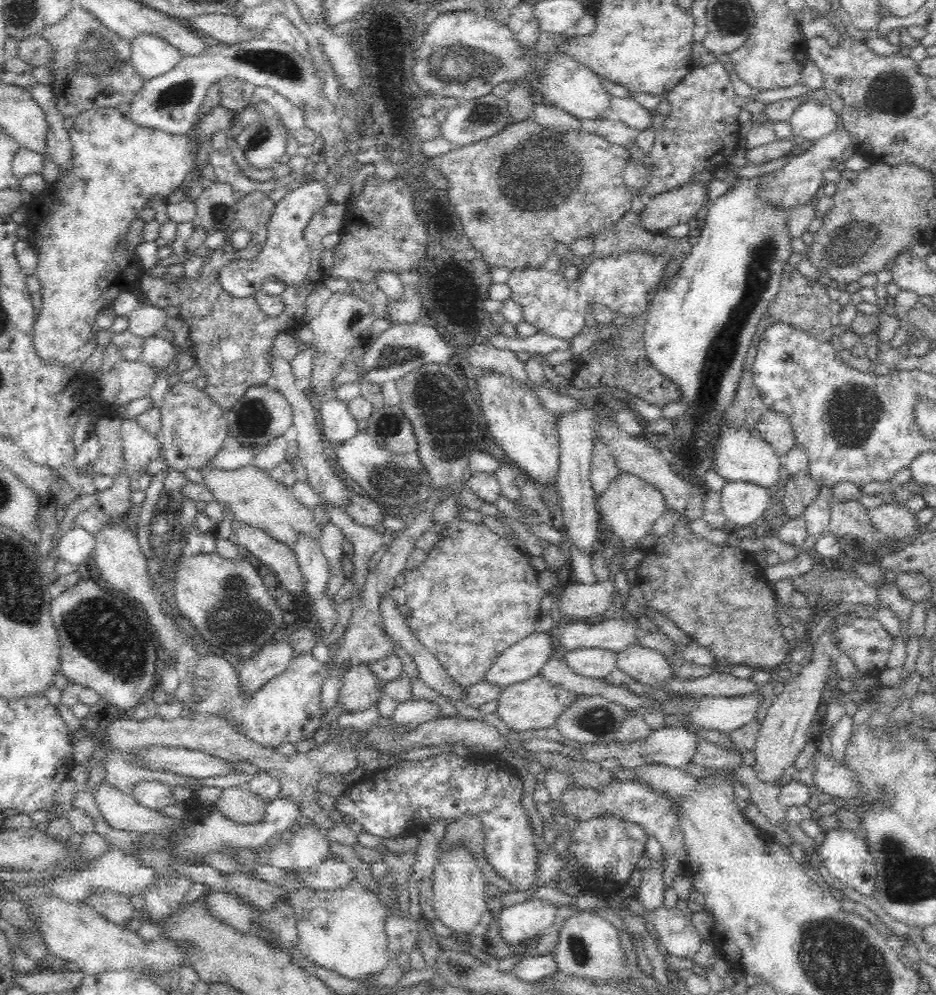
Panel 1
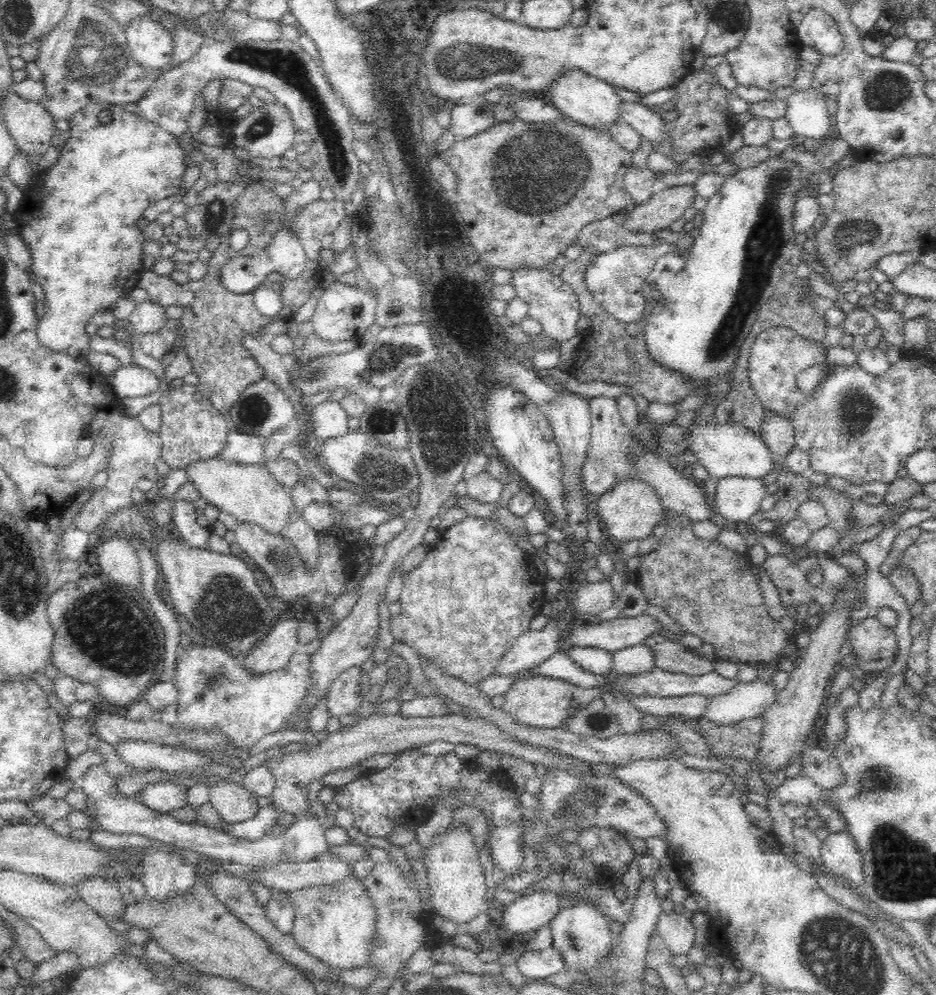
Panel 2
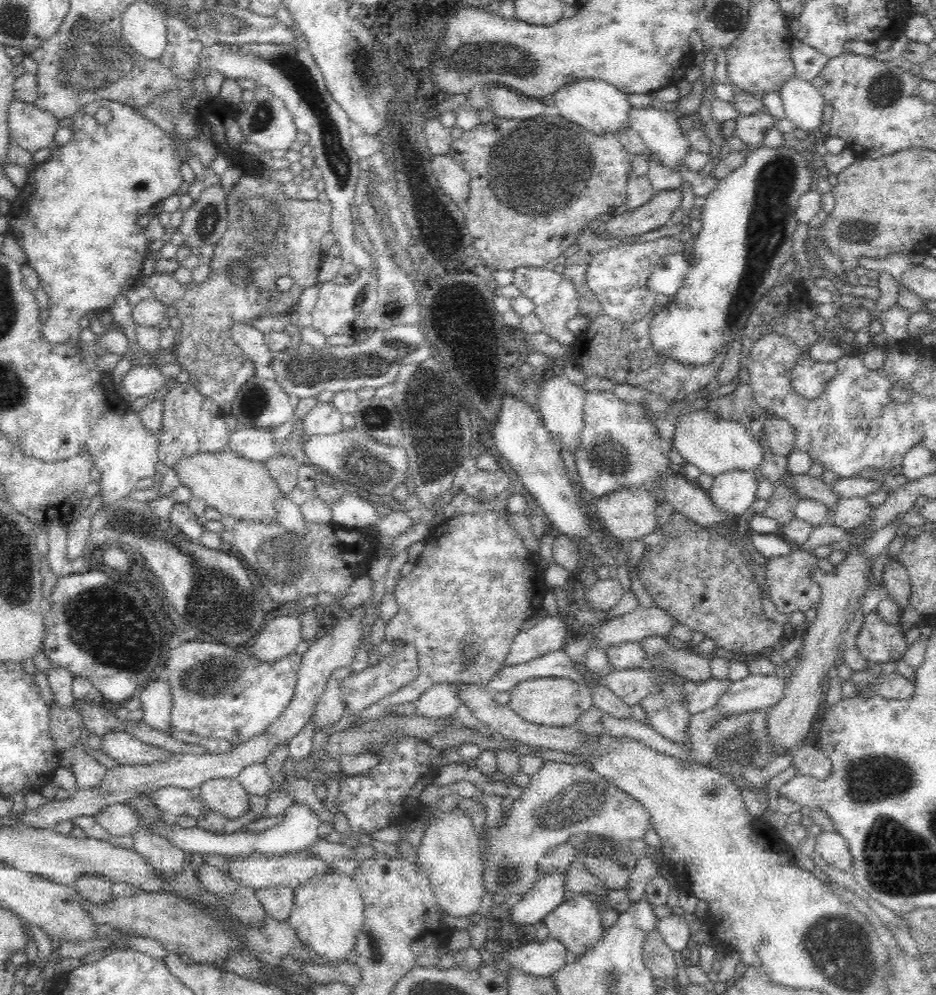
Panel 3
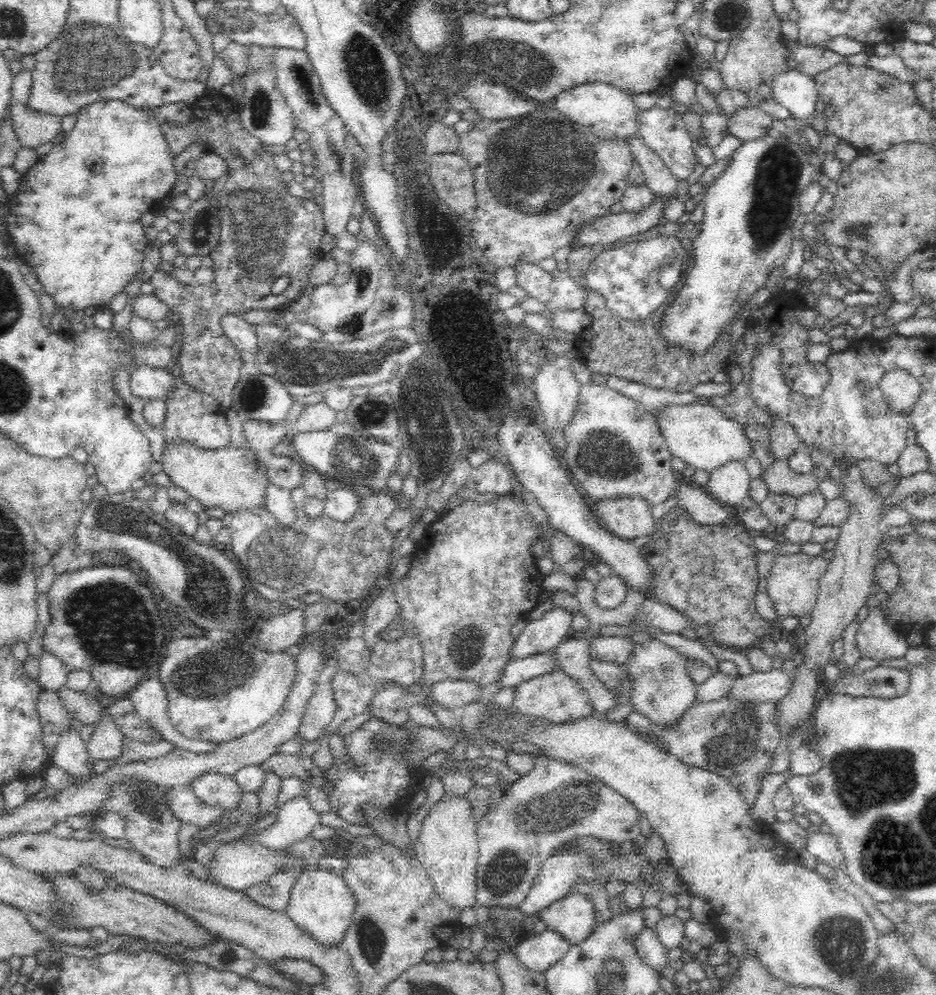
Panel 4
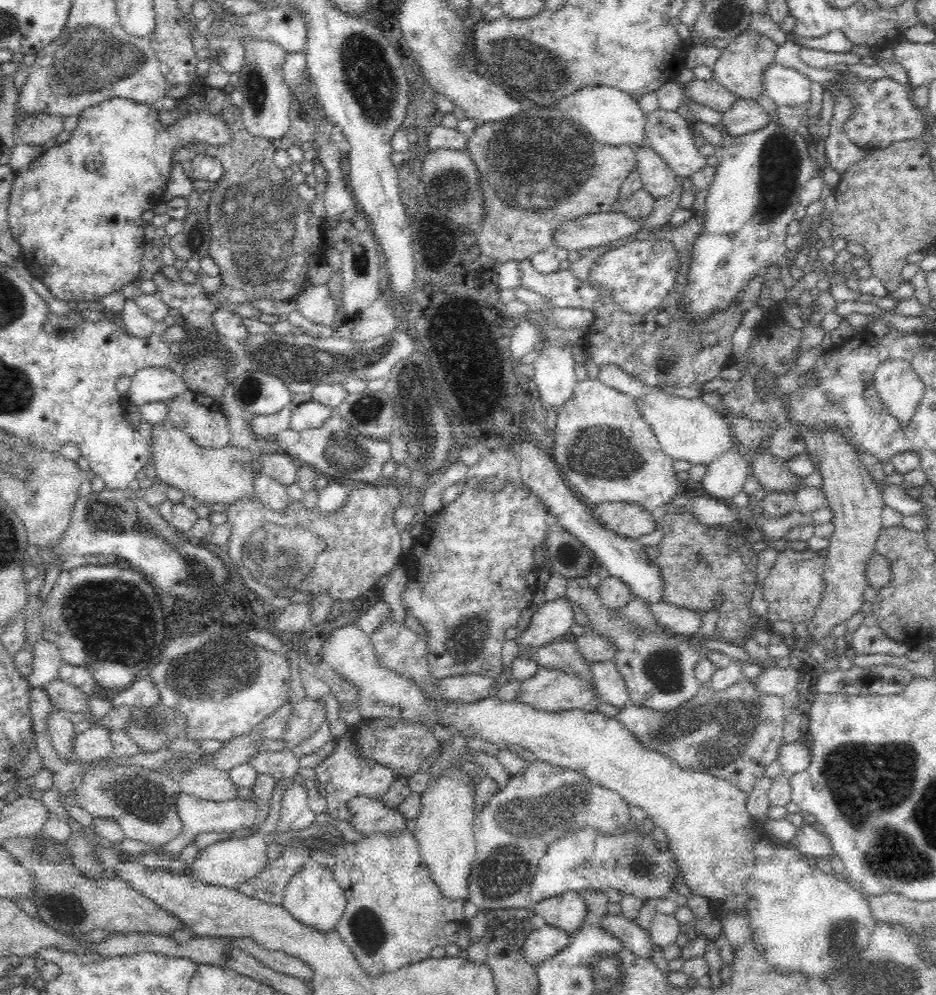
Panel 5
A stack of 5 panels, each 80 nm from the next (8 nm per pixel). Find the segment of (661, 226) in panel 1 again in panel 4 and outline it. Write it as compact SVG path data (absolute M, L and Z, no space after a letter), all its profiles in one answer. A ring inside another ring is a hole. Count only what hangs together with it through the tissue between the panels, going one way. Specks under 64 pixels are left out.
M656 197L655 200L640 213L623 211L621 214L603 215L602 217L583 223L576 228L570 246L580 249L588 246L609 247L613 243L629 236L641 235L650 228L661 224L662 206L670 197Z

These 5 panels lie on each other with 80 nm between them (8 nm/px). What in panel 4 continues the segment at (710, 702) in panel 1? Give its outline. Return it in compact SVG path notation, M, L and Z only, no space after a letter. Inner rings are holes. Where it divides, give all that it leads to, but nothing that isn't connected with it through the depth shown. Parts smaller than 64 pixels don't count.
M772 668L768 672L753 672L736 680L731 695L733 700L744 704L746 701L782 701L792 689L794 672Z

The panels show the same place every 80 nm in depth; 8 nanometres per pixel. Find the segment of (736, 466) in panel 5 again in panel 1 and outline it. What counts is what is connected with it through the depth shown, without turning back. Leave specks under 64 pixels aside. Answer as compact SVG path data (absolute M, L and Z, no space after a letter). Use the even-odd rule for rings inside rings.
M725 481L720 491L720 506L729 528L752 526L768 506L771 492L752 481Z

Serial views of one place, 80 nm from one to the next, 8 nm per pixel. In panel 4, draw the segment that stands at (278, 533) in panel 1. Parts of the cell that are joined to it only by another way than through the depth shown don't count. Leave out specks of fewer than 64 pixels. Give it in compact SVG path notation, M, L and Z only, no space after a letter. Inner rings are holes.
M168 438L158 460L162 472L172 480L172 485L185 490L204 508L220 507L225 513L236 509L264 507L265 485L268 484L265 463L248 447L228 445L219 449L196 447L188 440Z

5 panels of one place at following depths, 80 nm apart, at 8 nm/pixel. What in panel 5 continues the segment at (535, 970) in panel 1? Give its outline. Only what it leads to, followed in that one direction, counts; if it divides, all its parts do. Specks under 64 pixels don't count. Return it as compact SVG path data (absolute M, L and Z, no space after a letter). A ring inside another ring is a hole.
M546 923L542 928L533 928L520 948L528 963L550 958L562 952L571 941L570 931L556 925Z

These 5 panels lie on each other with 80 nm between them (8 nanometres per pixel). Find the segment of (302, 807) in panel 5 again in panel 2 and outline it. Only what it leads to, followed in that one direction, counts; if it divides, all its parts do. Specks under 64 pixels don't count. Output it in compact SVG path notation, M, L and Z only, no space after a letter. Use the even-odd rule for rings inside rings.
M103 764L90 766L86 770L86 774L82 776L79 788L82 788L88 796L96 800L97 808L94 818L106 832L146 836L146 838L170 844L170 846L180 848L180 850L190 850L196 854L212 856L216 862L252 865L284 861L306 862L328 852L329 846L325 841L325 830L322 829L321 818L314 815L296 814L292 824L276 827L264 836L250 840L234 837L216 828L211 829L206 825L198 825L196 822L178 821L172 816L148 809L138 798L126 799L118 795L113 788L113 778L108 775Z

